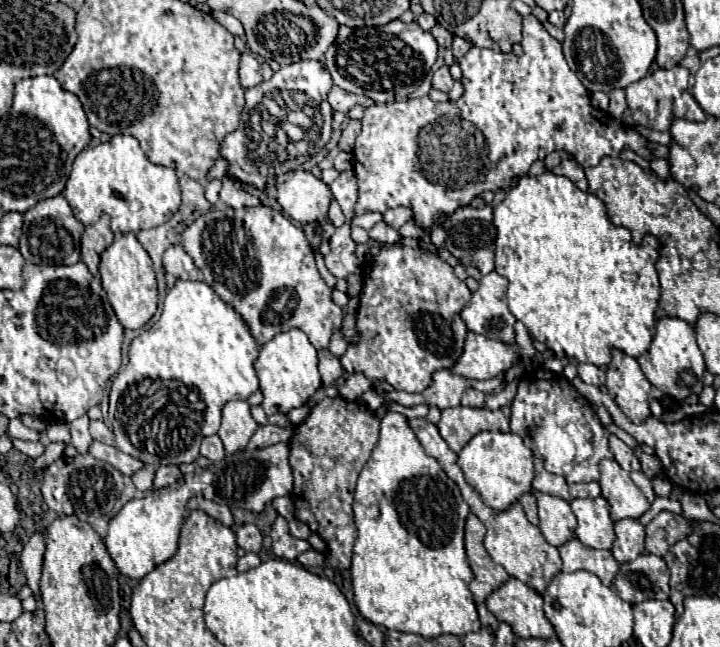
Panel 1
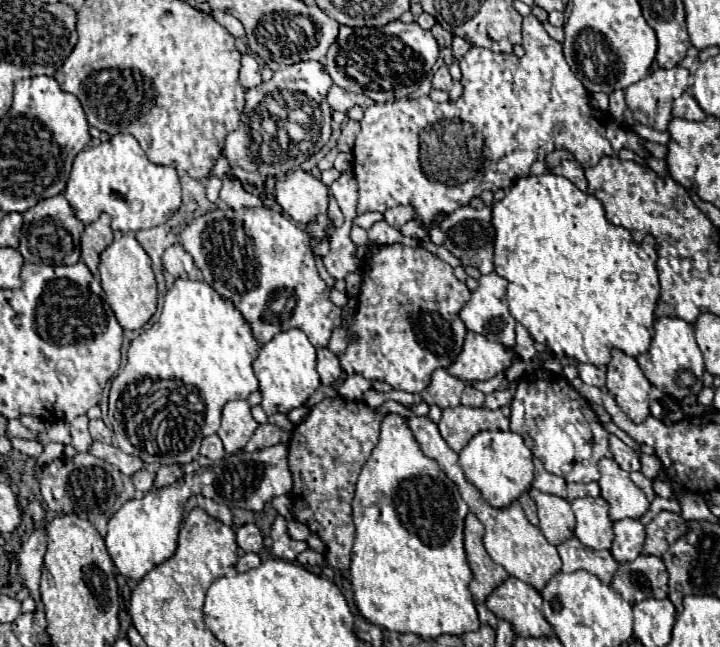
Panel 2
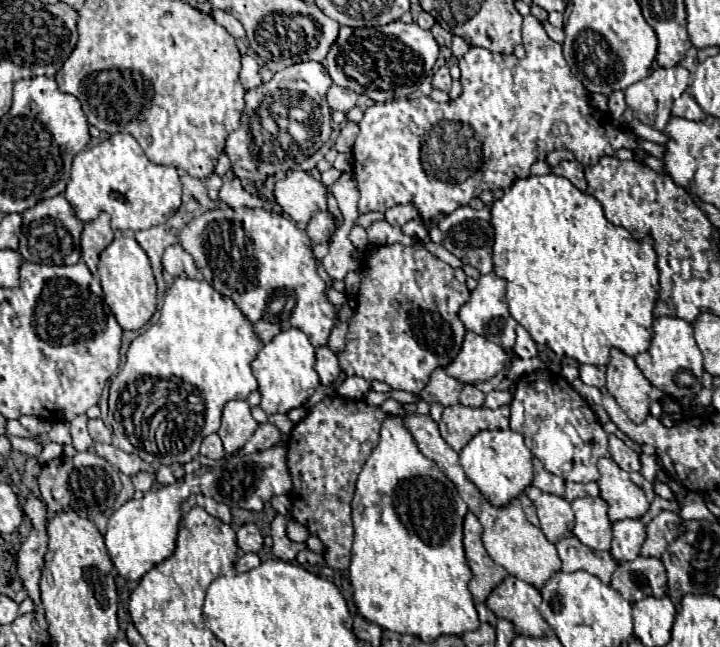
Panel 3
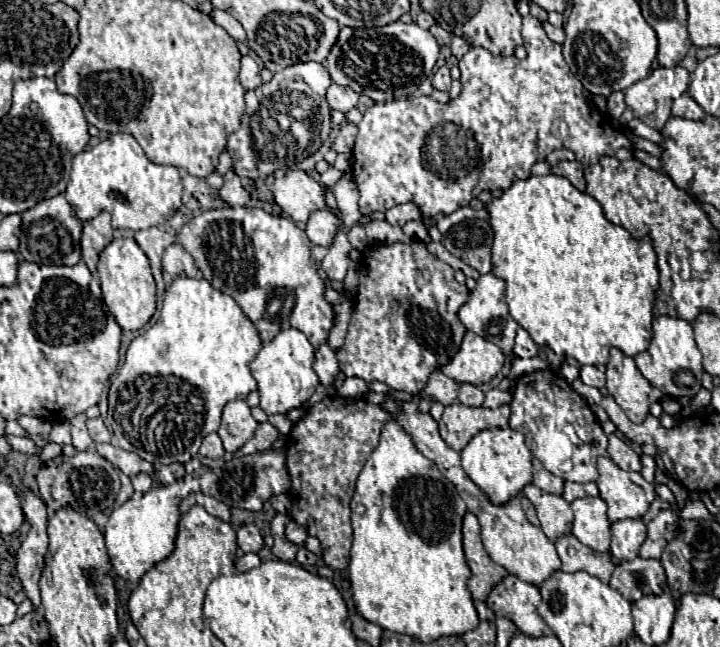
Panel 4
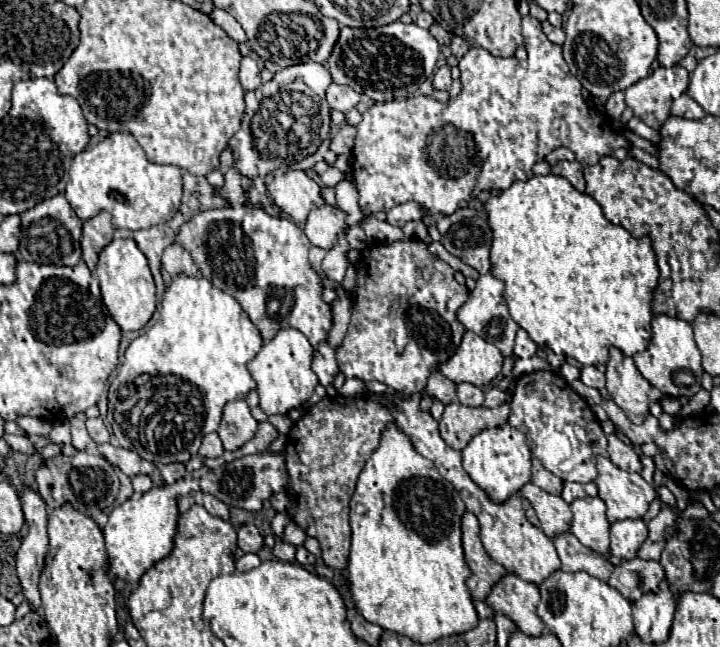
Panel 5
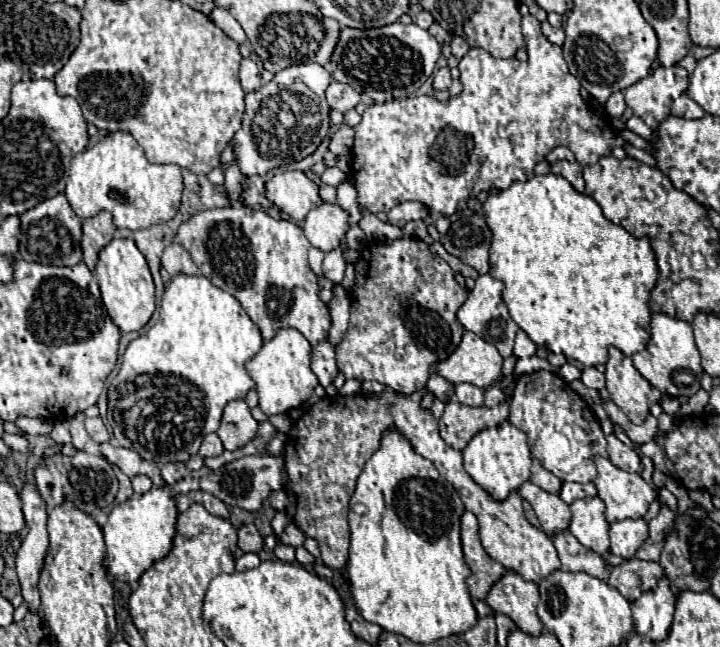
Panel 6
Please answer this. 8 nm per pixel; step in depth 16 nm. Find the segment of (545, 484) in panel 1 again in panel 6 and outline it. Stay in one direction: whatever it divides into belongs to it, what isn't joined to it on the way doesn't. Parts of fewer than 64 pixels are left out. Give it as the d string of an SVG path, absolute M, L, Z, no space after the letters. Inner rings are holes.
M538 460L532 462L532 476L530 476L530 482L534 482L536 486L544 488L546 492L552 492L552 494L558 494L560 492L560 480L542 468L542 464Z

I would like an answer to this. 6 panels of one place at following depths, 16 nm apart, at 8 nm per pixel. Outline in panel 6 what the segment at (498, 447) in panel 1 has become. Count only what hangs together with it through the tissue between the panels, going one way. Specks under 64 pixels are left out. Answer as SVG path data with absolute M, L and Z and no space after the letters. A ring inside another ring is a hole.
M508 420L486 428L484 432L478 432L468 446L462 450L464 454L464 468L472 476L476 484L480 484L494 500L504 500L510 492L518 490L520 484L524 484L530 478L530 466L532 466L532 456L528 448L526 434L512 426Z

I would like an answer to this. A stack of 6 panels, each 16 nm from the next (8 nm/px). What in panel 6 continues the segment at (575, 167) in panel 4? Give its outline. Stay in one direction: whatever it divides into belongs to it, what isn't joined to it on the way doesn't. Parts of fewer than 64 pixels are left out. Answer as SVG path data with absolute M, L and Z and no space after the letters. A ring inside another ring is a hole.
M556 162L552 164L552 174L558 174L562 178L566 178L574 190L584 192L584 178L582 178L582 166L578 162Z

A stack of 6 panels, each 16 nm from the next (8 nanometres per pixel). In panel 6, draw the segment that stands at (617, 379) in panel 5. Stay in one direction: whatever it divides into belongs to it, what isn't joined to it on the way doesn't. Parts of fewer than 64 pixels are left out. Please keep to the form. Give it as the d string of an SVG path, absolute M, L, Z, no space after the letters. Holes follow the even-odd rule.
M610 346L608 348L608 362L606 362L606 390L610 392L612 402L626 414L626 418L634 424L642 424L646 420L646 416L650 414L651 402L649 401L649 394L652 391L652 386L648 384L646 378L642 378L642 374L634 368L632 360L628 356L624 356L618 348Z

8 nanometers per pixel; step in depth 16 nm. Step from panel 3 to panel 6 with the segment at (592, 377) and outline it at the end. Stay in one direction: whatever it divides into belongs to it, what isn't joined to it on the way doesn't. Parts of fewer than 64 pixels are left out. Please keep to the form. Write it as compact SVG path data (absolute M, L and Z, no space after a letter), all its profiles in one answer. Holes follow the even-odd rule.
M584 368L580 380L582 380L588 388L594 388L594 390L602 390L602 388L604 388L604 374L598 372L596 368Z

